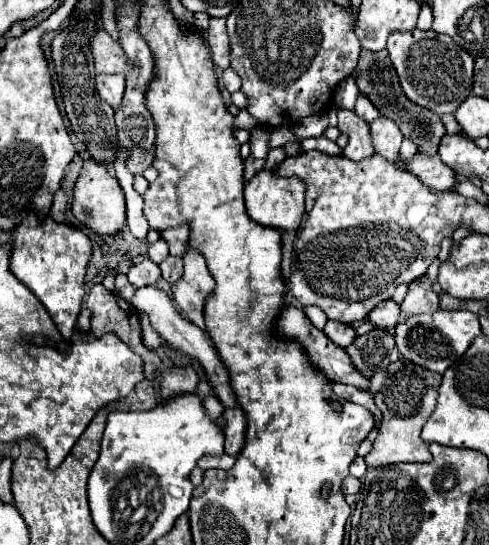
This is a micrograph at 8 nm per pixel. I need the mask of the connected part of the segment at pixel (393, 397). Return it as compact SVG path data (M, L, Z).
M399 357L387 367L387 381L383 383L381 391L375 393L375 405L383 413L383 423L379 429L377 439L373 441L371 453L365 457L365 463L371 467L381 467L399 461L413 461L413 463L427 463L431 461L431 453L425 441L421 441L419 433L425 425L427 417L433 413L437 405L437 389L441 385L441 375L429 371L425 367L415 365L407 357Z

